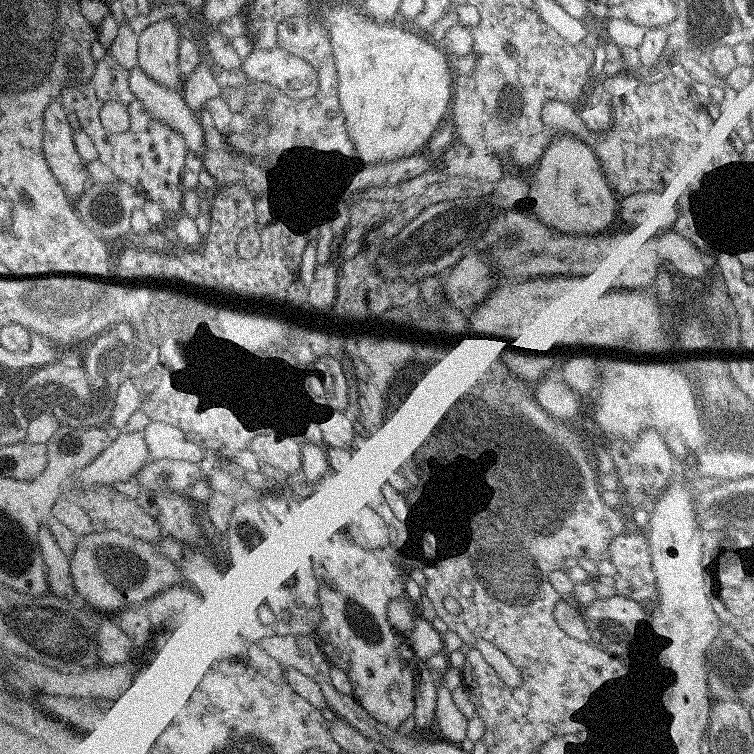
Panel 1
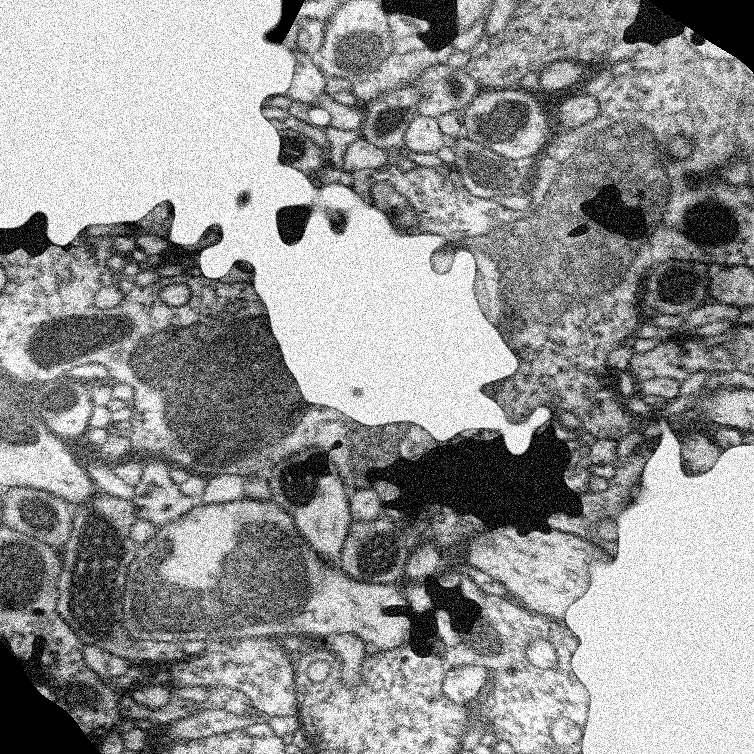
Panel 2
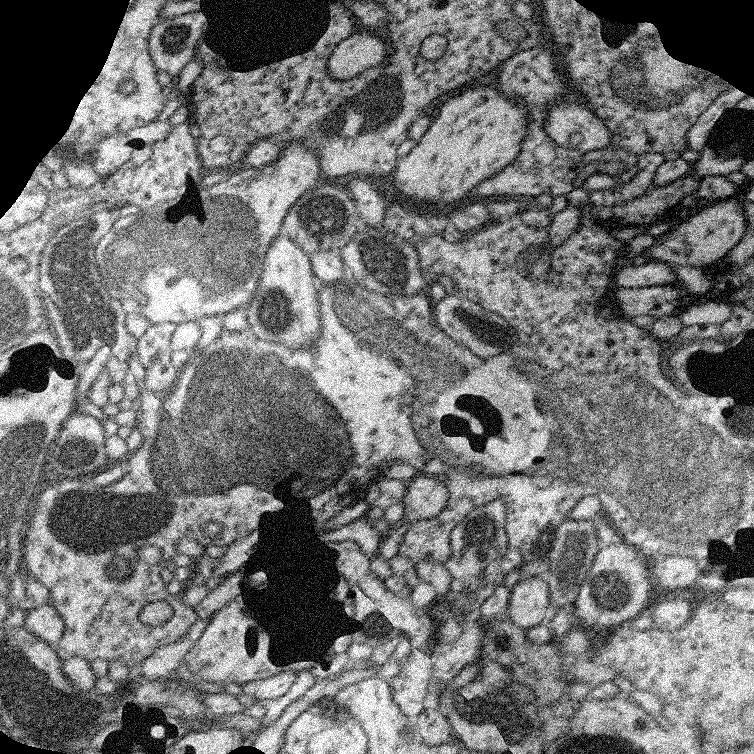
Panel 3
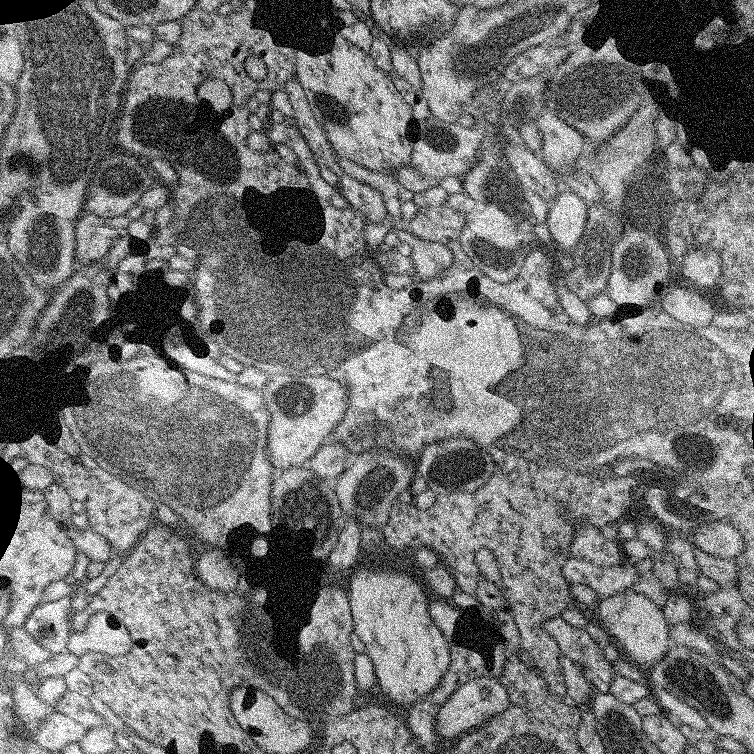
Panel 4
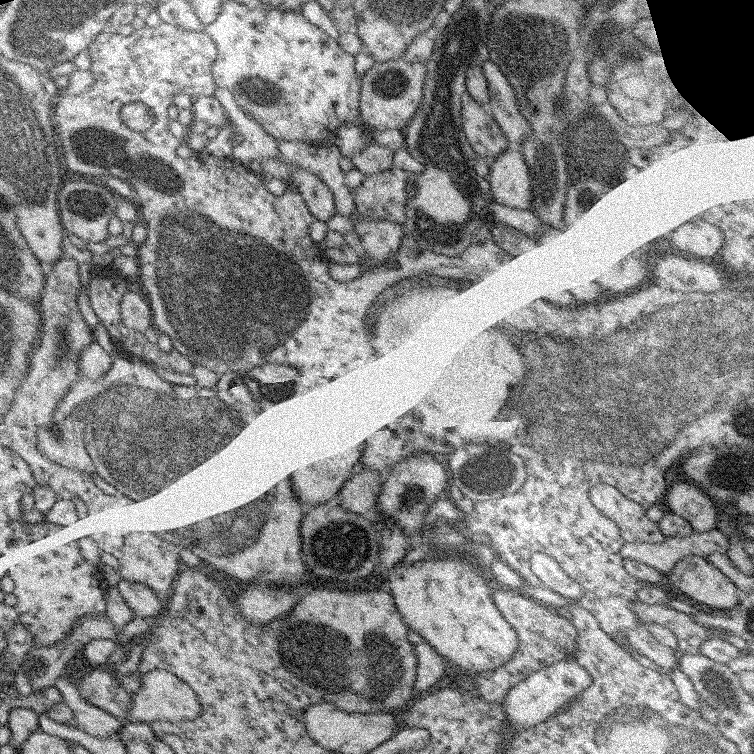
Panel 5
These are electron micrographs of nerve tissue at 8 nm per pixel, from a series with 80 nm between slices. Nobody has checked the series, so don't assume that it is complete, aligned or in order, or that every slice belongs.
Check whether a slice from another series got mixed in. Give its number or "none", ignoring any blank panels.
none

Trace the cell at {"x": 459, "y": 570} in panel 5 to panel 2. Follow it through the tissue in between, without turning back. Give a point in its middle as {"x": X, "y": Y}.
{"x": 554, "y": 575}

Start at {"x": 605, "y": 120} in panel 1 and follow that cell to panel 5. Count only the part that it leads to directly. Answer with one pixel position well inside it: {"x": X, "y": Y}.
{"x": 357, "y": 735}

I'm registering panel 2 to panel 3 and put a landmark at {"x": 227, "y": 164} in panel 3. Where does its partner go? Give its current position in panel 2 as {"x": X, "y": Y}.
{"x": 314, "y": 649}

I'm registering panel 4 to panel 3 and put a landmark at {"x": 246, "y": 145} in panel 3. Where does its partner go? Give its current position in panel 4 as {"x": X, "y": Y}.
{"x": 184, "y": 572}

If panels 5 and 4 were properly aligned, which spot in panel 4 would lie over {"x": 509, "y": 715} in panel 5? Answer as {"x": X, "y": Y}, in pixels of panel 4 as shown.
{"x": 425, "y": 734}

